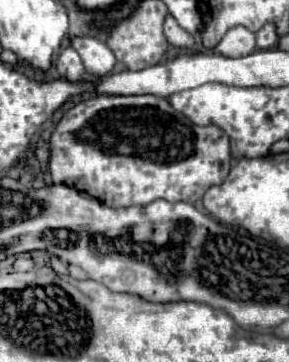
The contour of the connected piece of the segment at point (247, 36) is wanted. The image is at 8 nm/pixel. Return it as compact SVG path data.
M236 26L236 28L228 30L226 36L222 38L222 42L216 46L216 52L224 54L224 56L246 56L254 50L256 50L254 34L244 26Z

